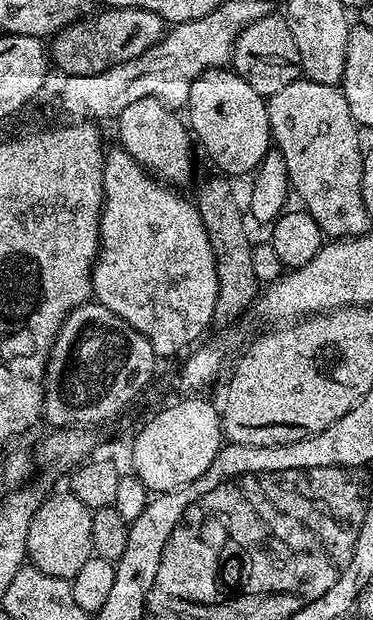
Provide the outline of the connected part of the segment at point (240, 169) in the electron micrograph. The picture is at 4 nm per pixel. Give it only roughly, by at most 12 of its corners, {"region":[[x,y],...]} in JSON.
{"region":[[231,68],[194,80],[186,122],[224,176],[273,145],[268,103]]}

